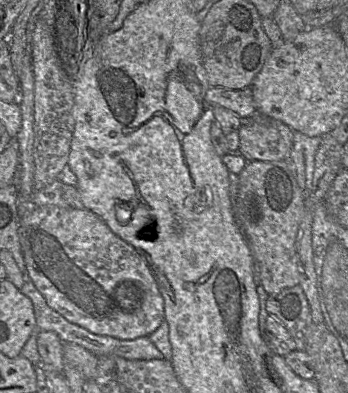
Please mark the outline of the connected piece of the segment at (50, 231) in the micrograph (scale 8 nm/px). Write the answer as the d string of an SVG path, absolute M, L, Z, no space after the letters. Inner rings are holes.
M18 194L17 211L19 219L18 237L24 256L26 276L33 282L52 309L69 322L85 328L93 334L120 340L134 340L139 337L149 336L161 325L164 321L164 299L146 259L132 245L114 234L100 217L81 207L62 208L54 205L35 205L31 201L19 202Z

